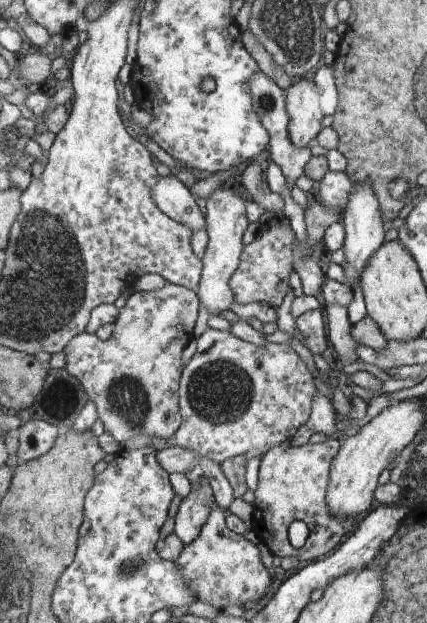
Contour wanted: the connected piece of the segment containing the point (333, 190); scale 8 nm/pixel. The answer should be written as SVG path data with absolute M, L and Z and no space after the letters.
M330 170L320 183L315 186L317 198L323 201L326 208L338 211L339 221L343 221L354 187L350 174Z

